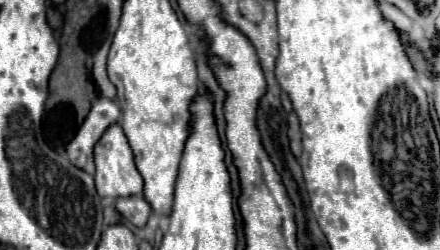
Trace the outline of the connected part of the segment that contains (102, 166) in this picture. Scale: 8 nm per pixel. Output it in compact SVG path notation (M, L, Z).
M109 126L107 132L101 136L101 140L95 144L95 186L97 194L101 198L119 198L119 196L131 196L131 194L143 194L143 176L139 174L135 166L133 150L127 142L127 136L123 134L121 126Z

